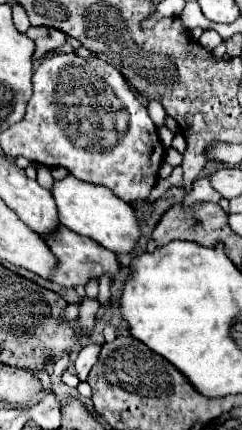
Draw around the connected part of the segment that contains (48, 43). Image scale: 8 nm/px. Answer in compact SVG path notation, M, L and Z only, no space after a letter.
M31 26L25 34L37 46L35 48L35 54L33 54L33 60L39 60L49 50L55 50L59 46L65 46L67 44L67 38L69 38L65 32L61 32L57 28L47 28L47 26Z

